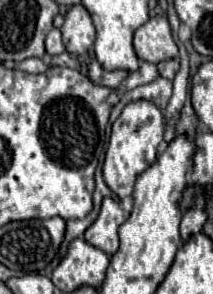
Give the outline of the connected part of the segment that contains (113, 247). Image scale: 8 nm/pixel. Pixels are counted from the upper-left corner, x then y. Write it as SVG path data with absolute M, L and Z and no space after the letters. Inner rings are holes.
M102 198L102 208L98 218L84 232L84 240L106 254L114 254L118 250L118 228L124 224L124 210L120 202L112 198Z

